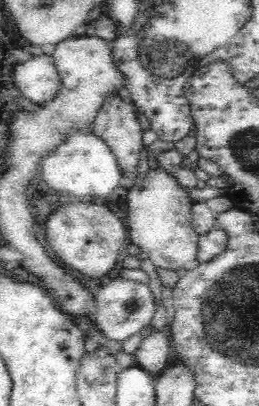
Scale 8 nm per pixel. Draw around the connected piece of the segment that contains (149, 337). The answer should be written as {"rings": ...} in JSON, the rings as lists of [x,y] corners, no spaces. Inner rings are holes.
{"rings":[[[153,332],[146,334],[133,353],[136,365],[157,379],[170,363],[172,344],[169,334]]]}

